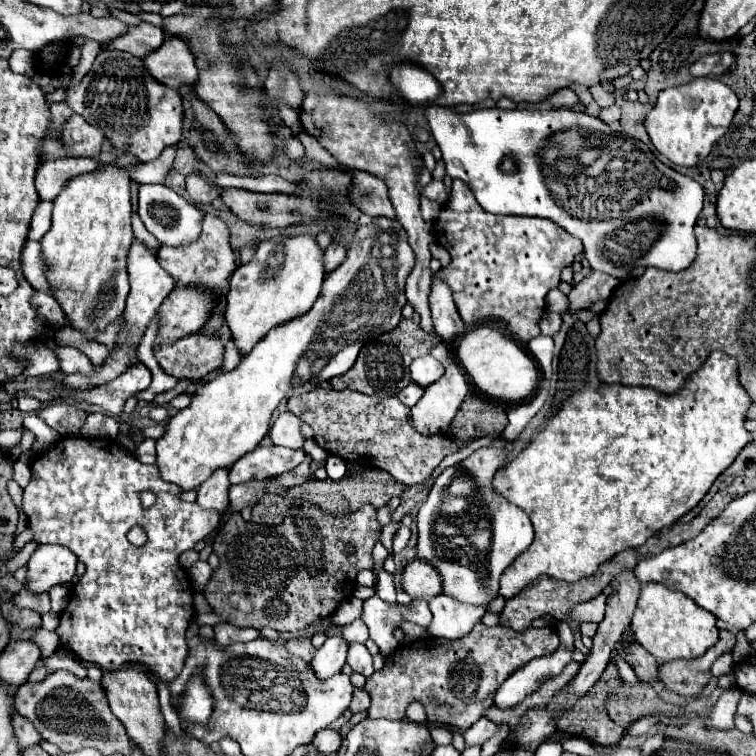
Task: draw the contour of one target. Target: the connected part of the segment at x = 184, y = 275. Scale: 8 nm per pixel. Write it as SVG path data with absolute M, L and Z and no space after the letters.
M203 214L203 230L199 238L187 246L161 246L157 252L159 264L175 278L177 286L211 286L219 294L219 304L207 322L207 326L201 332L215 334L221 326L221 314L225 310L225 294L229 288L229 276L235 270L235 254L229 244L229 228L225 220L221 220L215 214Z

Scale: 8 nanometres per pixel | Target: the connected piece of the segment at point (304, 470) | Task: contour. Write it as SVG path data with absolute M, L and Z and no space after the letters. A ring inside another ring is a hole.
M307 454L305 462L303 462L299 468L295 468L295 470L291 470L291 472L287 472L287 474L281 476L281 484L287 486L287 488L291 488L291 486L295 486L295 484L307 482L307 480L309 480L309 464L311 464L311 456Z

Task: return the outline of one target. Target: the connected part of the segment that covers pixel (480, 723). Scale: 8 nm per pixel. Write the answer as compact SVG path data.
M487 718L477 720L469 730L463 732L465 746L473 746L473 744L481 746L483 742L487 742L495 734L495 730L497 730L497 724L493 724L491 720L487 720Z

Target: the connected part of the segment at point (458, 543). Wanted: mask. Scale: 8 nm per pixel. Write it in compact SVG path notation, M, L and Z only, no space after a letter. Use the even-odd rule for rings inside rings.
M497 440L489 448L475 450L467 458L467 462L463 460L459 466L449 466L435 480L429 498L423 502L417 514L417 528L419 528L417 558L427 560L439 570L443 578L443 594L451 594L459 602L489 604L493 598L497 598L499 578L503 570L509 564L513 564L513 560L519 554L523 554L533 542L533 524L529 516L499 496L491 487L495 472L507 464L505 460L507 452L509 444L503 446L501 440ZM459 472L467 472L477 484L481 498L479 504L471 496L455 498L447 494L453 476Z

